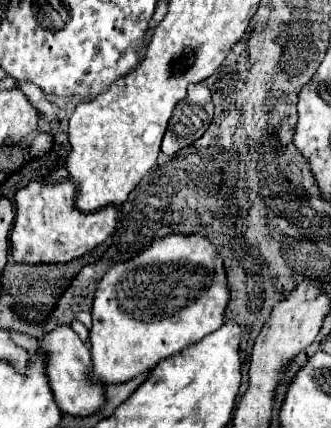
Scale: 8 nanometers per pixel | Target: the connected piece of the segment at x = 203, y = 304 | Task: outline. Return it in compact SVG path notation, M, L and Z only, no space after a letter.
M173 234L163 236L163 240L155 240L155 244L133 256L131 262L119 262L111 266L97 284L91 308L93 326L89 332L93 378L103 380L105 384L129 382L141 372L147 372L157 366L161 360L181 352L191 344L197 344L203 336L223 326L227 300L229 288L223 258L205 236Z

